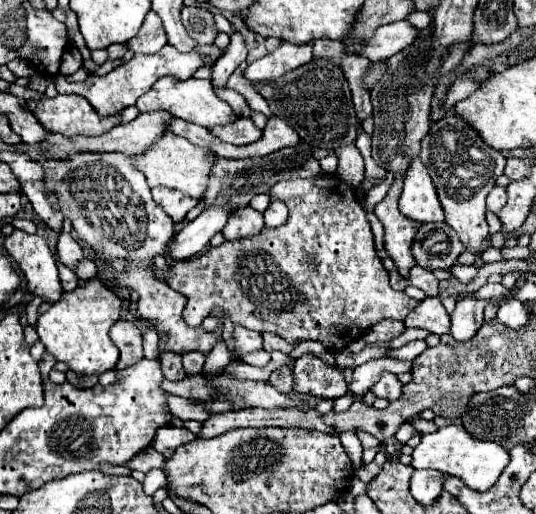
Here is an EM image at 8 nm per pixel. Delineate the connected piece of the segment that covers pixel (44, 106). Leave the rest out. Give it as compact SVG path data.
M58 94L56 98L42 98L42 100L30 100L26 104L46 126L50 132L58 132L64 136L74 136L74 134L102 134L110 130L112 126L120 124L122 116L102 116L92 108L92 104L76 94L62 96Z

